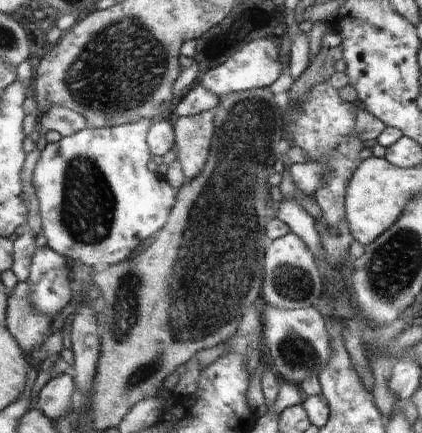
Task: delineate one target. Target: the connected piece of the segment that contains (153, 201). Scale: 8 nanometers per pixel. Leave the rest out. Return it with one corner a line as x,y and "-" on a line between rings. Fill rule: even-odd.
152,121
85,128
48,143
40,151
33,185
47,247
91,268
127,260
131,253
169,222
175,191
149,171
147,135

